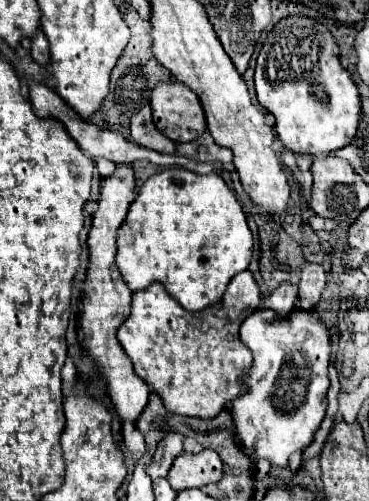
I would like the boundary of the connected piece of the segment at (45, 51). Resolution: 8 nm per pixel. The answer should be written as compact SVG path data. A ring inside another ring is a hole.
M39 31L39 33L33 37L31 55L33 55L33 59L35 59L39 65L43 65L43 67L49 63L49 41L47 41L47 37L45 37L43 31Z

